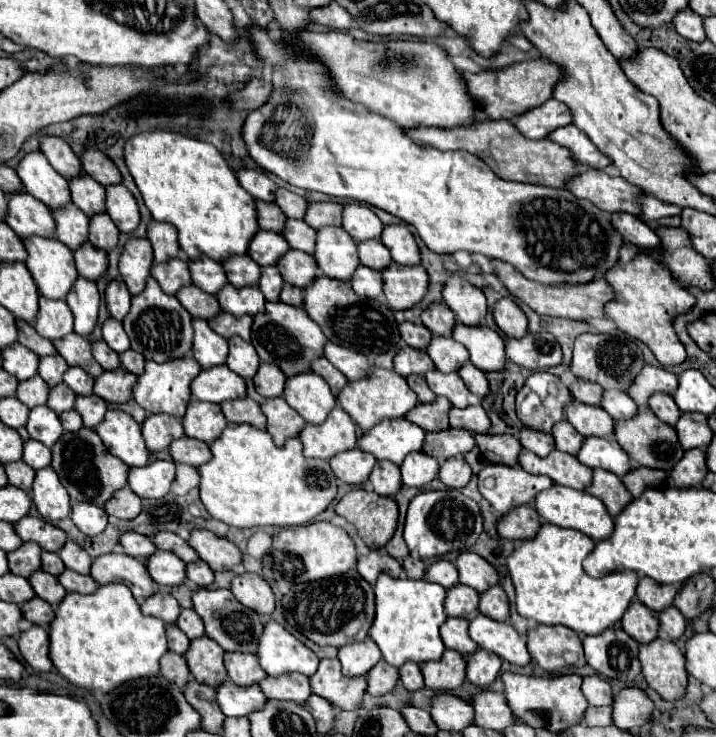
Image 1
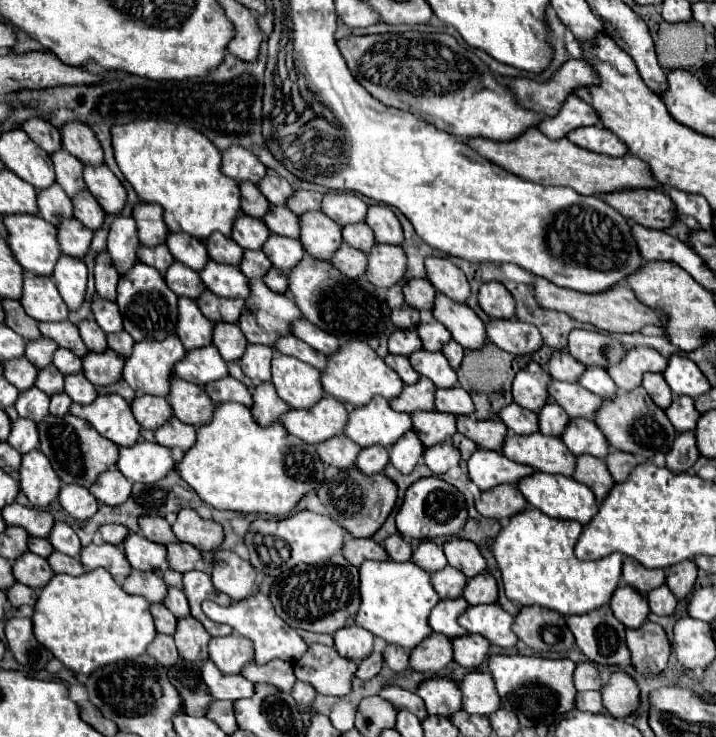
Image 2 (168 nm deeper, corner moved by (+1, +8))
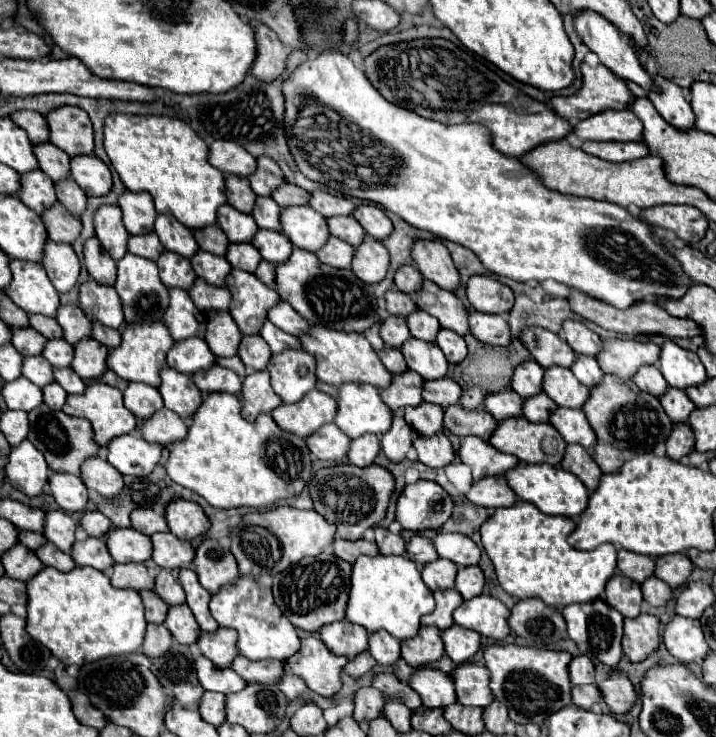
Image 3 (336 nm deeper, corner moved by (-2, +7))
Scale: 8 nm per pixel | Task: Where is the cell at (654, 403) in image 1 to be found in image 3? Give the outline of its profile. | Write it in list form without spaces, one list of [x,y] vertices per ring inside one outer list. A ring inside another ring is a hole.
[[[644,365],[642,369],[638,369],[638,373],[632,377],[632,381],[646,393],[652,393],[654,397],[660,397],[668,385],[660,373],[660,369],[656,365]]]

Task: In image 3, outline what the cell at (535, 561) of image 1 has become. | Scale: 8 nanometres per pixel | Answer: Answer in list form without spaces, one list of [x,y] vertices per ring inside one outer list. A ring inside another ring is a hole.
[[[516,501],[516,505],[512,505],[512,507],[496,509],[480,527],[482,545],[494,565],[500,587],[516,599],[540,597],[550,607],[584,603],[584,601],[594,601],[594,599],[602,597],[606,581],[616,571],[616,547],[614,545],[600,545],[598,549],[582,553],[582,551],[572,549],[566,541],[566,537],[572,531],[574,531],[574,521],[570,517],[546,515],[546,513],[538,511],[532,503],[524,503],[524,501]]]

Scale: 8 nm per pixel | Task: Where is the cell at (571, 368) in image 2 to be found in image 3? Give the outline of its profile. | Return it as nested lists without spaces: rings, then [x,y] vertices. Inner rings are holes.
[[[530,327],[530,329],[522,329],[518,337],[542,367],[554,367],[554,365],[570,367],[574,363],[576,353],[558,333],[550,333],[548,329]]]

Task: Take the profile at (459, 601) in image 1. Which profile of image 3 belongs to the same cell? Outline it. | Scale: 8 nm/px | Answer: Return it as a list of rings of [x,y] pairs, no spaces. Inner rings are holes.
[[[436,559],[436,561],[428,563],[422,569],[422,581],[432,591],[436,591],[436,589],[450,589],[450,587],[454,587],[456,571],[458,571],[458,567],[452,561]]]

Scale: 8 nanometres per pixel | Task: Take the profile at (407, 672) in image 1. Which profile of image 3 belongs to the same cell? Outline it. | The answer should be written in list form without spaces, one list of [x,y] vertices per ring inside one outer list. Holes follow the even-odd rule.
[[[382,629],[378,633],[370,633],[368,651],[378,665],[394,665],[400,659],[400,643]]]

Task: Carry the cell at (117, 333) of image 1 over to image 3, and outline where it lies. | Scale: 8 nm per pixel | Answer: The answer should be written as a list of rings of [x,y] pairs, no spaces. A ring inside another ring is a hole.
[[[88,279],[78,287],[78,305],[90,321],[98,321],[112,329],[124,323],[122,301],[110,285],[98,285],[94,279]]]

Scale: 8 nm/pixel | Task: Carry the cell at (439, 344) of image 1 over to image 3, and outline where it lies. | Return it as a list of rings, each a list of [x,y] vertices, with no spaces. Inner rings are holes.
[[[420,309],[410,313],[410,317],[406,317],[406,323],[408,323],[408,329],[410,329],[412,337],[424,339],[424,341],[430,341],[430,343],[436,339],[436,335],[440,331],[438,319],[432,317],[432,315],[426,315]]]

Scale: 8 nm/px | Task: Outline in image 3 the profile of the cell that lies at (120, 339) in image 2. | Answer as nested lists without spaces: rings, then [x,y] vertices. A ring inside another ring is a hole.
[[[98,321],[92,323],[92,339],[96,339],[98,343],[106,345],[108,349],[114,349],[118,343],[120,343],[120,333],[110,329],[110,327],[104,327],[104,325],[98,325]]]

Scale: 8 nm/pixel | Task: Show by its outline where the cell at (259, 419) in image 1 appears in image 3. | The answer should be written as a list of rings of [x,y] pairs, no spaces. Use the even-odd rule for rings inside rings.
[[[214,363],[210,369],[204,369],[202,373],[196,373],[194,377],[196,387],[202,393],[214,393],[214,391],[226,391],[232,395],[238,395],[242,389],[242,383],[238,379],[238,375],[232,369],[220,367],[218,363]]]

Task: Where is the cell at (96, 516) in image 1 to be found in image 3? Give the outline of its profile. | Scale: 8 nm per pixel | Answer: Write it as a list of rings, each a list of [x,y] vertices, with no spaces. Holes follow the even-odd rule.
[[[54,473],[48,477],[50,493],[54,501],[60,505],[64,511],[84,511],[88,503],[88,493],[86,485],[82,483],[80,477],[74,475],[64,475],[64,473]]]

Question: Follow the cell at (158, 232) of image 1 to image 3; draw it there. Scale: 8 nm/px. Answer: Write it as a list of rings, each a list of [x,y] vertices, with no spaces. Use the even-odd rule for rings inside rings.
[[[124,191],[118,197],[118,207],[122,209],[122,223],[130,235],[144,235],[148,231],[154,231],[154,219],[158,213],[154,209],[150,193]]]

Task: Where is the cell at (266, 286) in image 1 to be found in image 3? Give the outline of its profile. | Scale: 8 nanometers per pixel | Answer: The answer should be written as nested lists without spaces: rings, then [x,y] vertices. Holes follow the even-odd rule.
[[[230,243],[228,245],[228,251],[226,251],[226,261],[236,267],[236,269],[242,269],[242,271],[248,271],[248,273],[254,273],[254,269],[258,267],[260,263],[260,253],[256,247],[252,247],[250,243]]]

